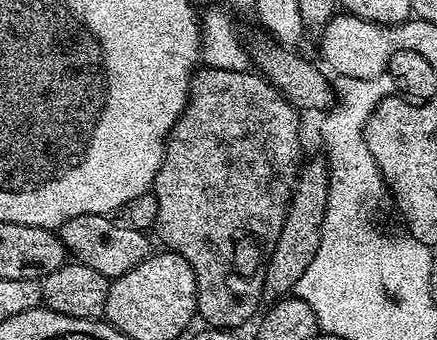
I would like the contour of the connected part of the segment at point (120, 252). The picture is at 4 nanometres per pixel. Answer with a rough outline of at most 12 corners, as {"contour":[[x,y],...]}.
{"contour":[[74,214],[57,235],[74,261],[112,280],[153,252],[144,231]]}

